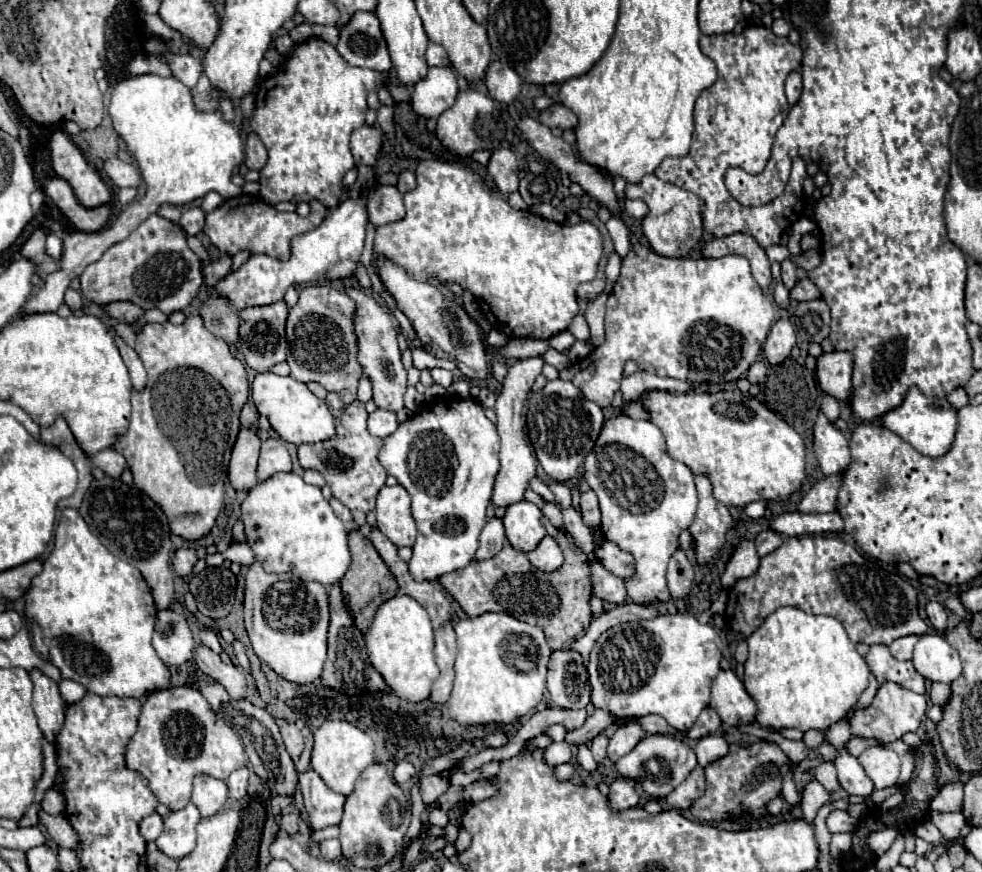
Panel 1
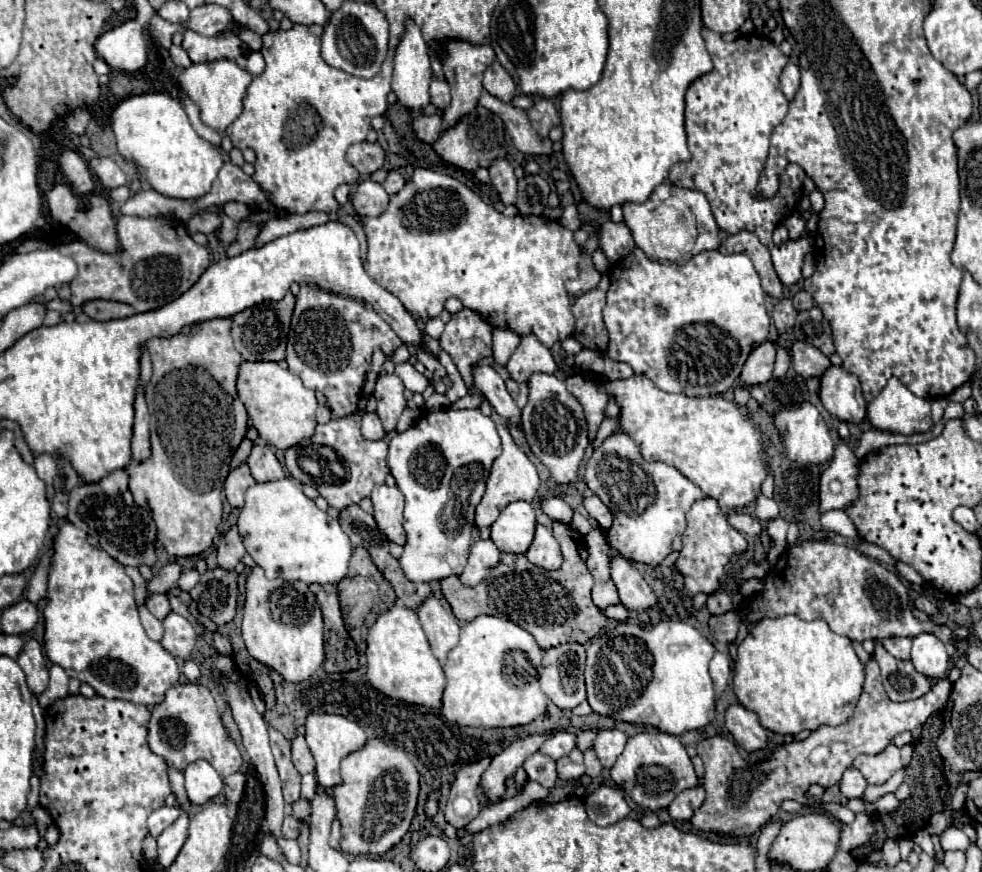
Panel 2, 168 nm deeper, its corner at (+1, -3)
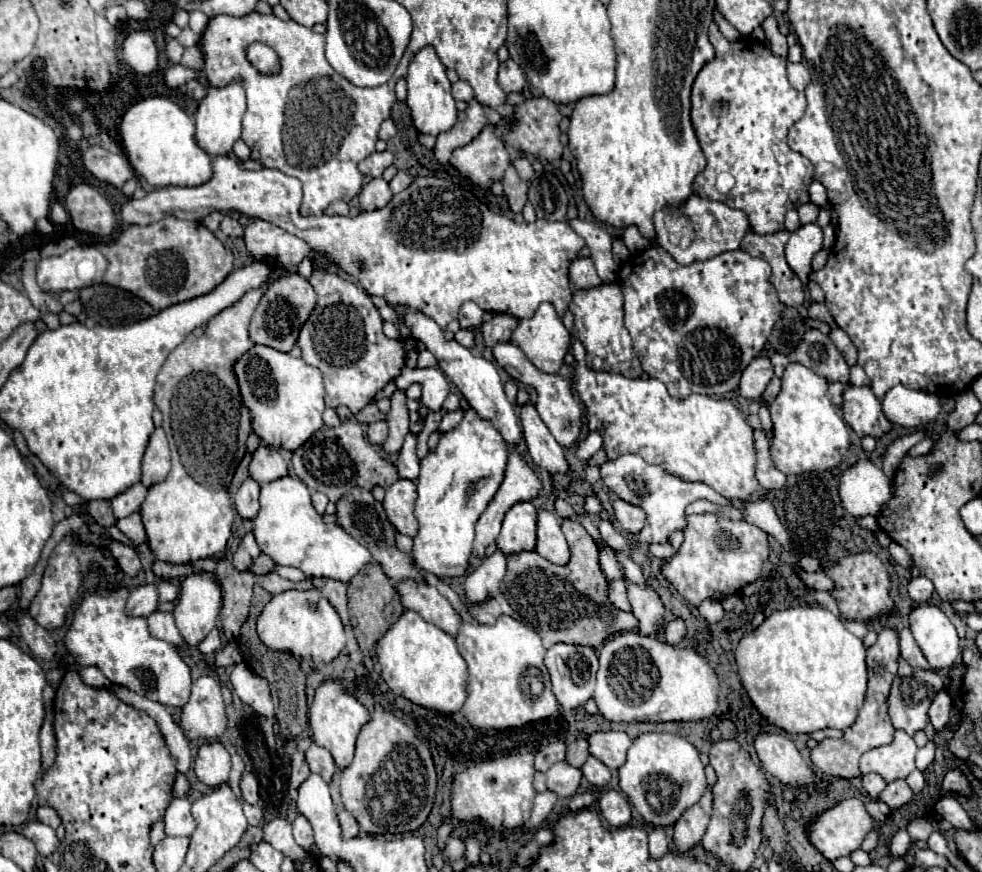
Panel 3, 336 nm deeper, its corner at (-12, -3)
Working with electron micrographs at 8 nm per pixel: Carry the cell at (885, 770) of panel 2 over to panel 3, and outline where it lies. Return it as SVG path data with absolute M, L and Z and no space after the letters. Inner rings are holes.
M896 730L894 740L890 744L870 748L860 758L860 770L862 774L878 772L886 782L892 782L896 778L906 778L914 768L914 756L918 746L906 732Z

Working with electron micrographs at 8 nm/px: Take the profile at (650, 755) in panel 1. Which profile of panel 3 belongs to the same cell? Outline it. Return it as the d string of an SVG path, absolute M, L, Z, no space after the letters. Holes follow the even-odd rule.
M640 734L630 750L628 758L618 770L620 788L638 810L638 814L652 826L674 826L682 812L694 806L706 792L704 764L698 750L676 734Z

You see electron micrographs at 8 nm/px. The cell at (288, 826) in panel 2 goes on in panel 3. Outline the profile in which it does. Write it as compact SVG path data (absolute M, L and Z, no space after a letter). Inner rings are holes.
M296 816L296 820L292 822L292 828L294 828L294 840L302 846L302 848L310 848L314 844L314 834L312 834L312 826L310 822L304 818L304 816Z

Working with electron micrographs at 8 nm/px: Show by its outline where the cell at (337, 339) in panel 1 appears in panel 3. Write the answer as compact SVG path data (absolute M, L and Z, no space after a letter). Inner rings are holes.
M316 268L310 276L310 284L318 294L318 302L298 336L302 358L320 368L326 388L326 406L336 408L342 404L348 406L352 414L358 414L378 390L398 378L406 362L404 342L384 336L382 318L370 294L360 284L326 268Z

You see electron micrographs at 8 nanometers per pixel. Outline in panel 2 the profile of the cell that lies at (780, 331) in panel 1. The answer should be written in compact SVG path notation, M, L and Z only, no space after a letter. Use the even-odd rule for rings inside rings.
M767 340L759 344L747 358L743 372L741 372L741 384L743 386L753 386L753 384L765 384L773 376L773 366L775 366L775 356L777 356L777 342Z

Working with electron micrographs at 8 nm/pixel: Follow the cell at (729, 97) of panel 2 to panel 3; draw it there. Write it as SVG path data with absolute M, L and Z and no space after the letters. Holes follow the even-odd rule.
M714 22L708 28L708 38L716 50L716 56L702 66L692 86L692 126L708 160L706 170L694 180L694 194L724 202L730 208L744 210L756 234L780 232L784 230L784 214L808 202L808 186L814 180L814 166L810 164L810 160L790 150L790 146L786 144L788 128L804 114L804 92L798 92L790 86L786 78L786 58L774 56L770 48L766 48L758 40L728 42ZM722 172L734 176L734 188L726 194L716 188L716 178Z

